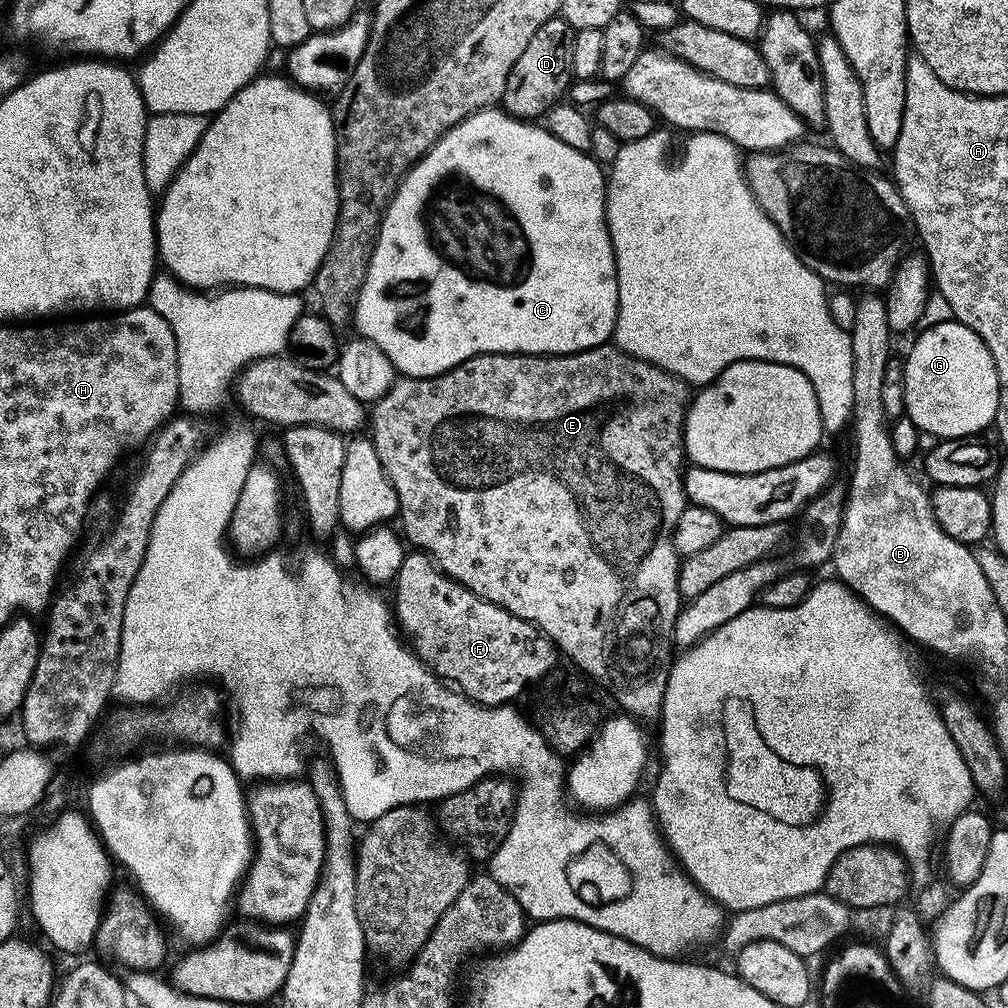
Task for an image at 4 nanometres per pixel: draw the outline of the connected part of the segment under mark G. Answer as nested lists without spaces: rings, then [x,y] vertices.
[[[955,320],[925,328],[904,358],[905,417],[933,439],[967,439],[995,423],[1000,379],[993,355],[980,335]]]

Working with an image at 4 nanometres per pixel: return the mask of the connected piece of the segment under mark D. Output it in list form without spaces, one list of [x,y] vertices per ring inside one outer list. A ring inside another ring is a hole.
[[[560,14],[553,16],[542,26],[538,26],[534,38],[526,42],[526,50],[522,50],[518,62],[514,62],[514,70],[510,70],[506,78],[506,90],[502,101],[503,111],[518,120],[536,122],[554,105],[565,99],[564,91],[574,84],[572,63],[575,37],[576,32]]]

